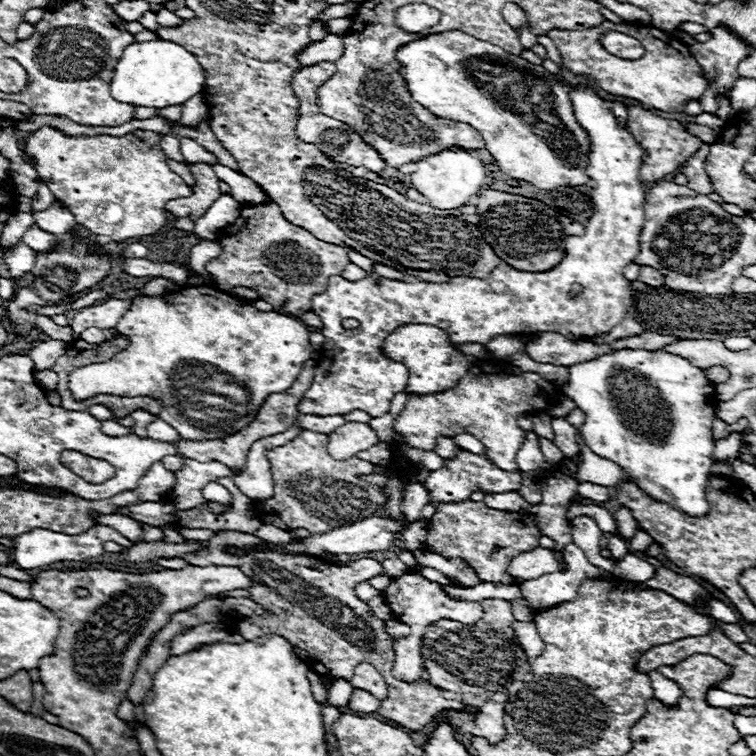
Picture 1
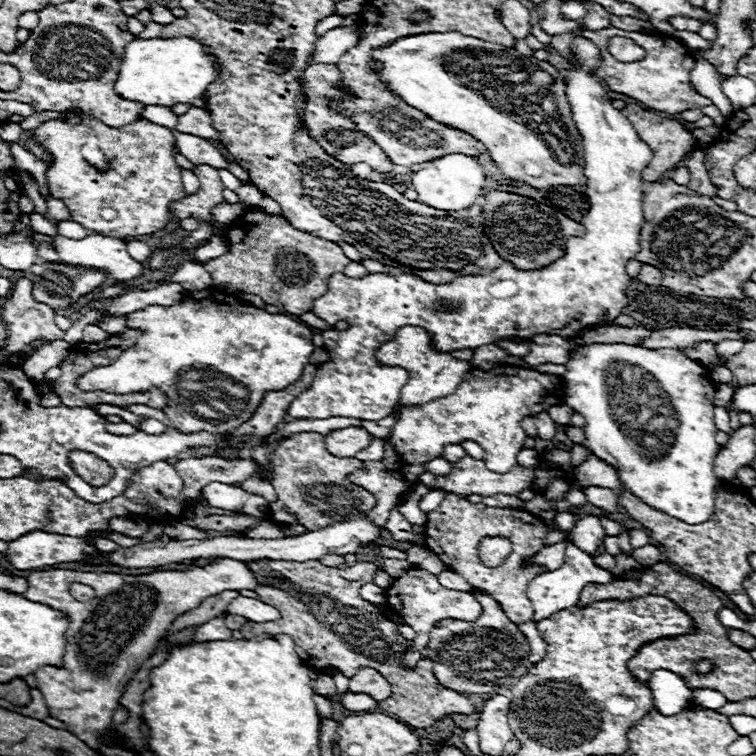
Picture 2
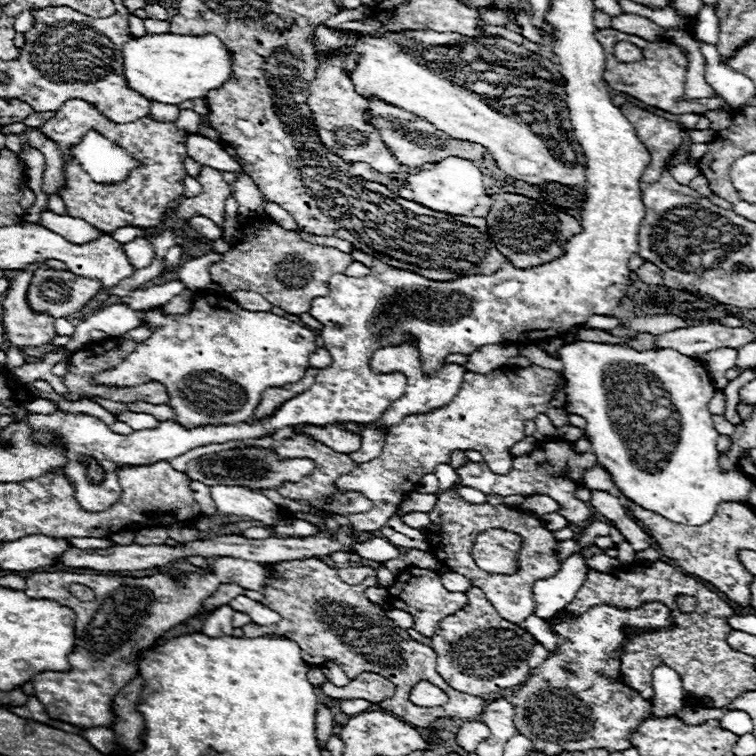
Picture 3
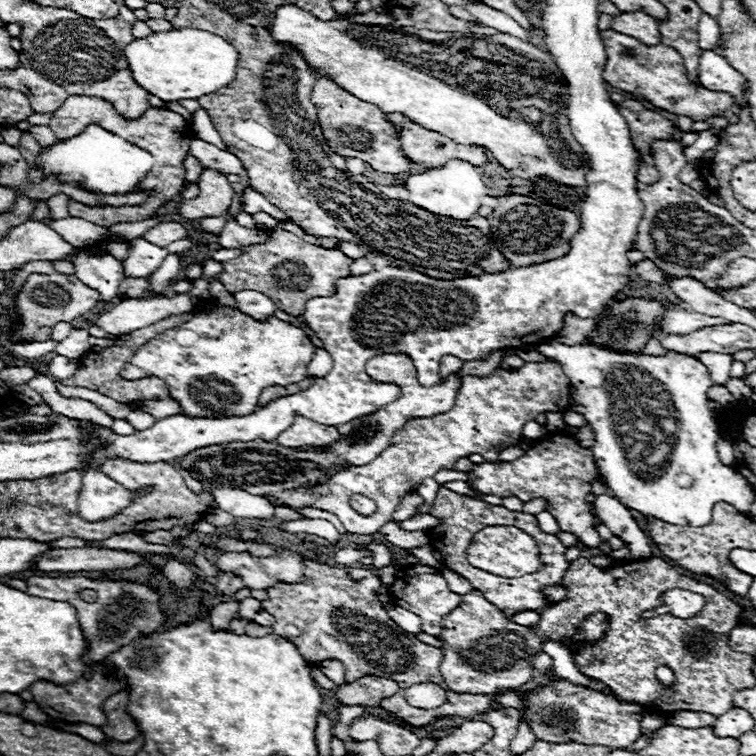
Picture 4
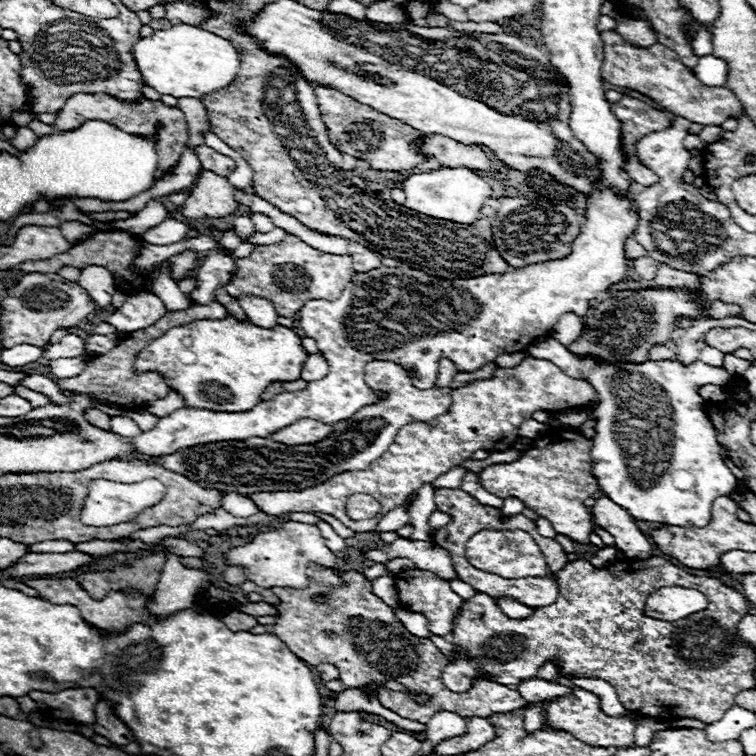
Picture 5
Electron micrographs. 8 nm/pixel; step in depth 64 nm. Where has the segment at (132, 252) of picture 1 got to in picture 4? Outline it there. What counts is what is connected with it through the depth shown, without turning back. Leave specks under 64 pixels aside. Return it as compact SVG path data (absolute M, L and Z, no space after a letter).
M136 238L130 242L130 252L126 258L126 276L146 276L150 272L154 272L162 260L166 258L170 250L166 248L158 248L150 242L146 242L144 238Z

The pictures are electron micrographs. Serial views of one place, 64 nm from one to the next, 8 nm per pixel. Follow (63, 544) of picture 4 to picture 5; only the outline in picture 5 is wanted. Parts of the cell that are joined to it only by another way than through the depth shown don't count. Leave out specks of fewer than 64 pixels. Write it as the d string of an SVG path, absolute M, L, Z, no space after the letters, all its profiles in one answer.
M66 540L45 541L28 545L29 553L62 553L74 550L75 544Z

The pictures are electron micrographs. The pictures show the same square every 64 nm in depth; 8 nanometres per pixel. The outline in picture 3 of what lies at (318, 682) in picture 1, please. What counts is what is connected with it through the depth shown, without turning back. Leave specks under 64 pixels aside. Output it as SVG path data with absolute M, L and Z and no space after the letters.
M320 704L318 712L316 712L316 738L318 738L320 746L326 744L326 740L332 736L332 724L334 724L334 718L332 718L330 708Z

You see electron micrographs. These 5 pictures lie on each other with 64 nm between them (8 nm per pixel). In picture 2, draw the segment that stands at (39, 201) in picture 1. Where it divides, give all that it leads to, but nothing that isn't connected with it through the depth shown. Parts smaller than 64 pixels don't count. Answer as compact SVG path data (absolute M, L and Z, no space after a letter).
M17 142L9 144L14 166L30 172L37 180L39 191L46 200L50 196L49 186L45 177L47 165L33 153L23 149Z

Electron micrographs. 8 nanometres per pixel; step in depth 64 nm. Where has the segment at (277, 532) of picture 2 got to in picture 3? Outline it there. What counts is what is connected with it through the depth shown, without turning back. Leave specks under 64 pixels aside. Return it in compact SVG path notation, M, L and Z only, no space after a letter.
M256 526L256 528L248 528L242 532L244 538L250 538L250 540L262 540L262 538L270 538L272 532L270 528L264 528L264 526Z

